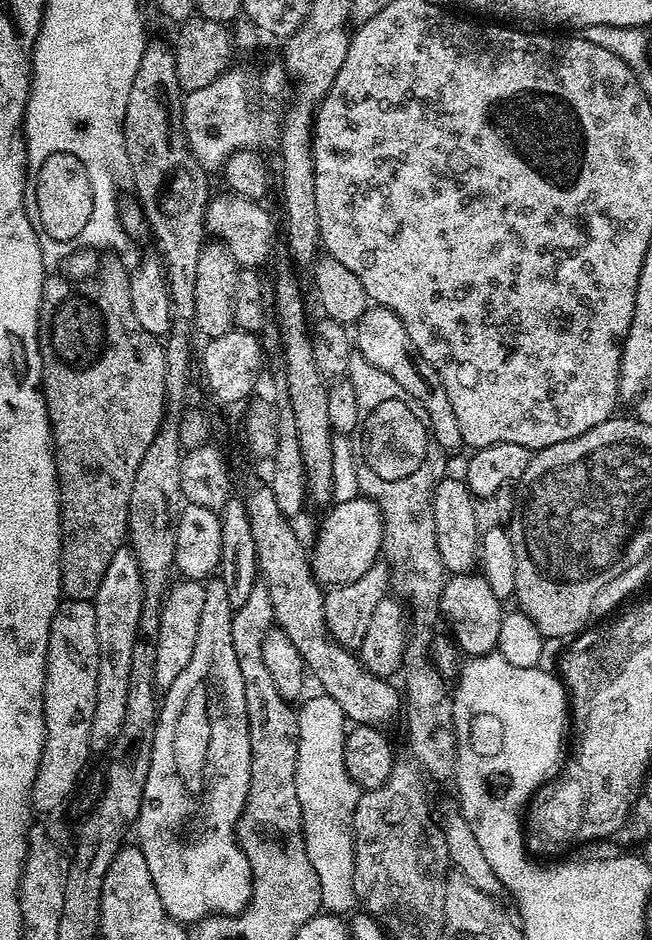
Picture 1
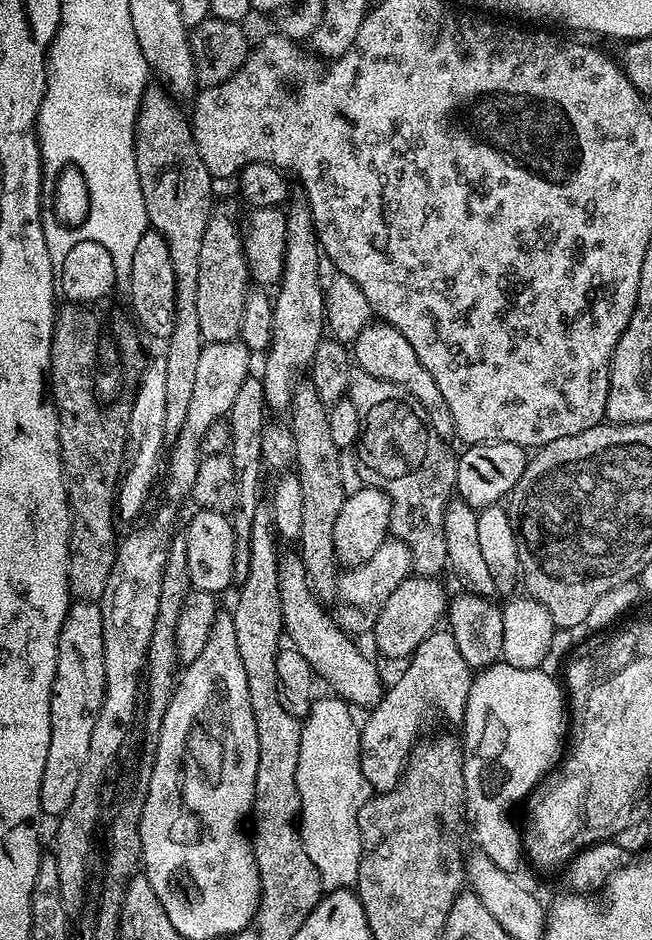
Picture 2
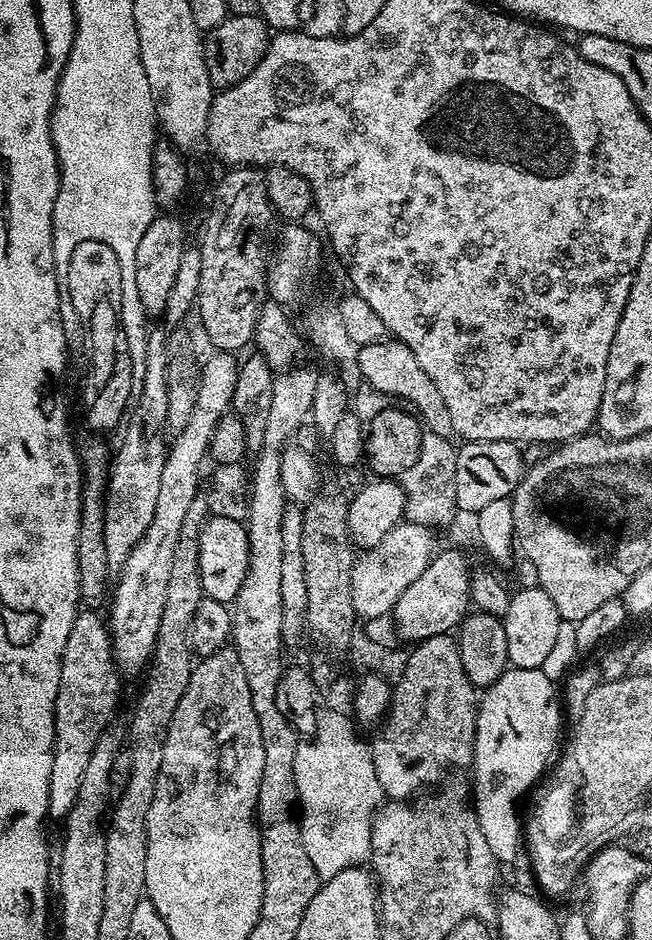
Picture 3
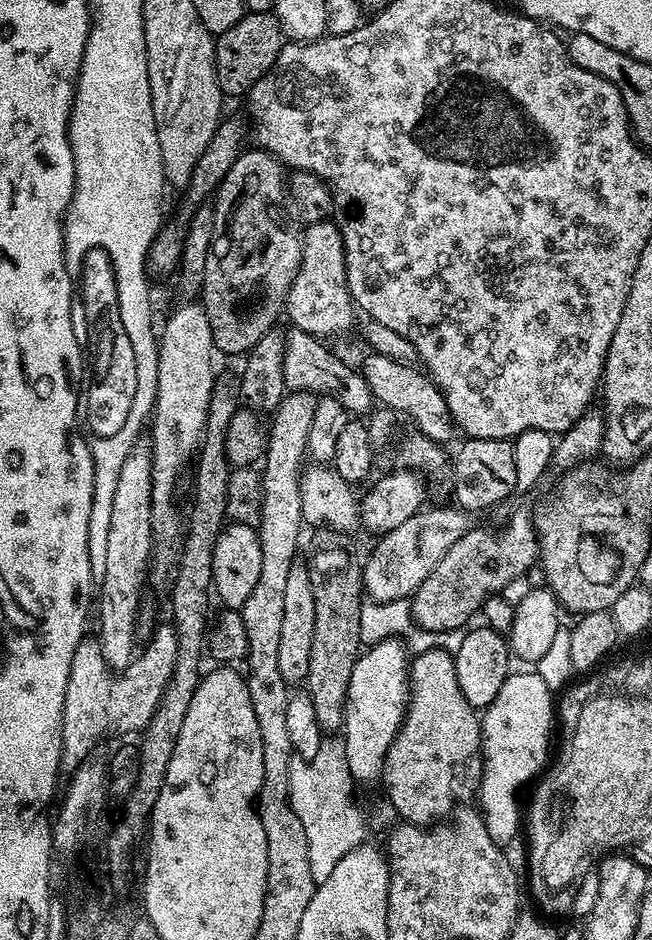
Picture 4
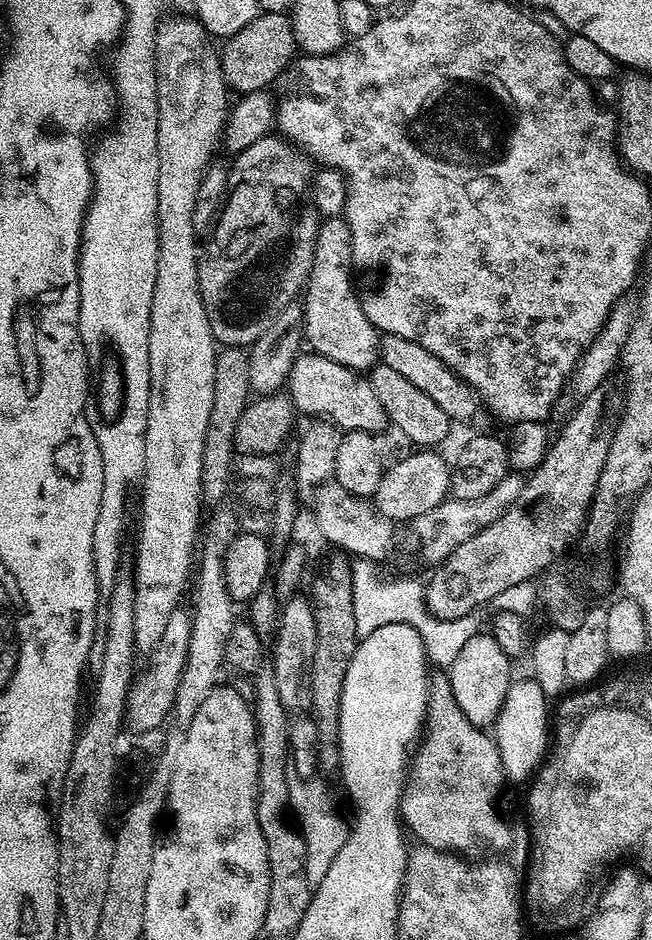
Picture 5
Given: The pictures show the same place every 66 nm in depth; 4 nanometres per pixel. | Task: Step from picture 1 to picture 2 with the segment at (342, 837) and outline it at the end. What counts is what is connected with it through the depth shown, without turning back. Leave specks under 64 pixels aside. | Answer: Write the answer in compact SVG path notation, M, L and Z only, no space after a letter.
M327 695L313 699L301 723L295 782L300 800L298 827L303 848L319 870L321 887L329 892L355 885L361 860L358 810L374 793L362 772L360 729L352 716L353 709L341 697Z

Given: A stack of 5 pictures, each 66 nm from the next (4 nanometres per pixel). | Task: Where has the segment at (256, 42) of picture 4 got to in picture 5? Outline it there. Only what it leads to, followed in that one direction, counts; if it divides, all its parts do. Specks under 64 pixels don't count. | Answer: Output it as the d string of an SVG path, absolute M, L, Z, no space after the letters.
M261 12L250 26L244 26L238 34L227 37L223 44L219 53L224 81L236 94L262 91L275 85L298 52L291 19L283 12Z

